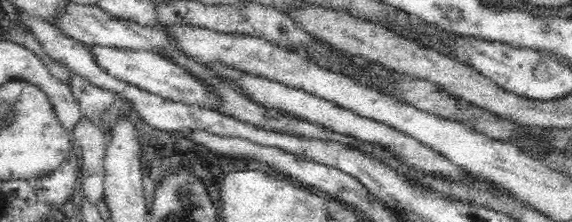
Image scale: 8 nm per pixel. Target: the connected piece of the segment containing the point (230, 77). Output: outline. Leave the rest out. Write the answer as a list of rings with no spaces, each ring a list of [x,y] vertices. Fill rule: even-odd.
[[[202,62],[201,64],[204,65],[204,69],[206,69],[214,79],[235,86],[239,92],[244,94],[244,97],[246,97],[248,101],[254,102],[254,105],[288,115],[288,117],[299,118],[299,120],[311,122],[311,124],[317,124],[330,132],[353,138],[362,144],[379,146],[379,148],[383,148],[387,150],[387,152],[393,152],[395,157],[402,162],[402,164],[409,166],[410,169],[416,169],[420,171],[420,173],[428,175],[428,177],[442,179],[442,181],[450,181],[450,183],[464,183],[464,185],[476,185],[477,182],[475,181],[478,181],[478,183],[484,185],[484,187],[487,188],[487,192],[491,192],[495,198],[504,198],[505,196],[507,200],[516,199],[516,201],[520,201],[517,200],[506,187],[499,186],[495,184],[493,180],[483,178],[483,176],[479,176],[478,174],[473,174],[473,172],[466,170],[466,168],[458,165],[458,163],[454,163],[452,159],[446,157],[446,155],[442,154],[440,151],[426,146],[426,143],[422,143],[418,141],[417,138],[412,137],[412,135],[396,130],[394,127],[384,122],[362,117],[360,114],[355,114],[352,110],[341,108],[334,102],[329,102],[324,98],[318,98],[302,88],[288,86],[284,82],[271,80],[260,74],[249,74],[249,72],[243,72],[224,62]]]

